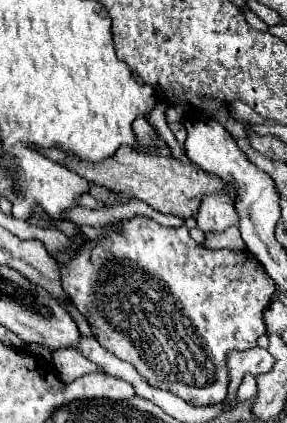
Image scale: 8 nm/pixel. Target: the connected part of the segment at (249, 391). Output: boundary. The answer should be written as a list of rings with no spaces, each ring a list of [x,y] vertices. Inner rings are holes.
[[[252,373],[244,375],[242,379],[242,385],[238,389],[238,397],[236,397],[236,403],[238,401],[250,401],[256,397],[256,377]]]

